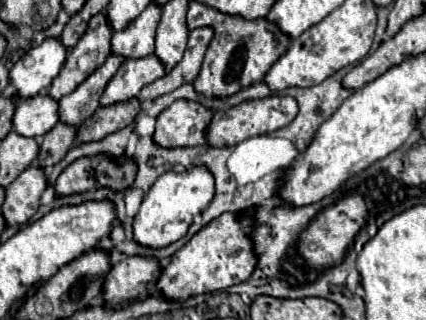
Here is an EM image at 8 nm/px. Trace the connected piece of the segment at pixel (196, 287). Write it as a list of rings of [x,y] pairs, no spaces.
[[[219,215],[209,225],[205,225],[201,231],[197,231],[189,243],[185,243],[169,261],[167,267],[163,267],[163,275],[157,283],[159,291],[163,291],[165,299],[171,301],[185,301],[187,297],[211,293],[217,289],[227,289],[231,285],[237,285],[253,273],[257,265],[257,255],[253,255],[253,243],[249,243],[249,215]]]

